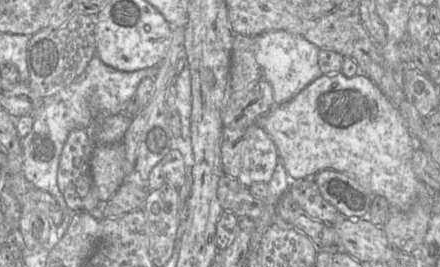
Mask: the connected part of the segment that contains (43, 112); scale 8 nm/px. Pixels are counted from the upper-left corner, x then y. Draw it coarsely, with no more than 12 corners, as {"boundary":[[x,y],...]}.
{"boundary":[[98,55],[70,85],[42,100],[21,139],[22,173],[62,210],[57,184],[64,144],[126,113],[158,66],[123,72]]}

